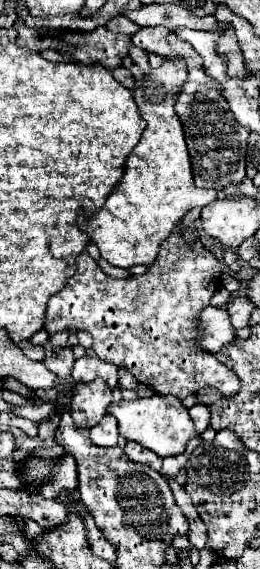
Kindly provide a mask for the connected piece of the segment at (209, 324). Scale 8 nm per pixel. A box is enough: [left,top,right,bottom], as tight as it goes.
[199,305,235,353]

